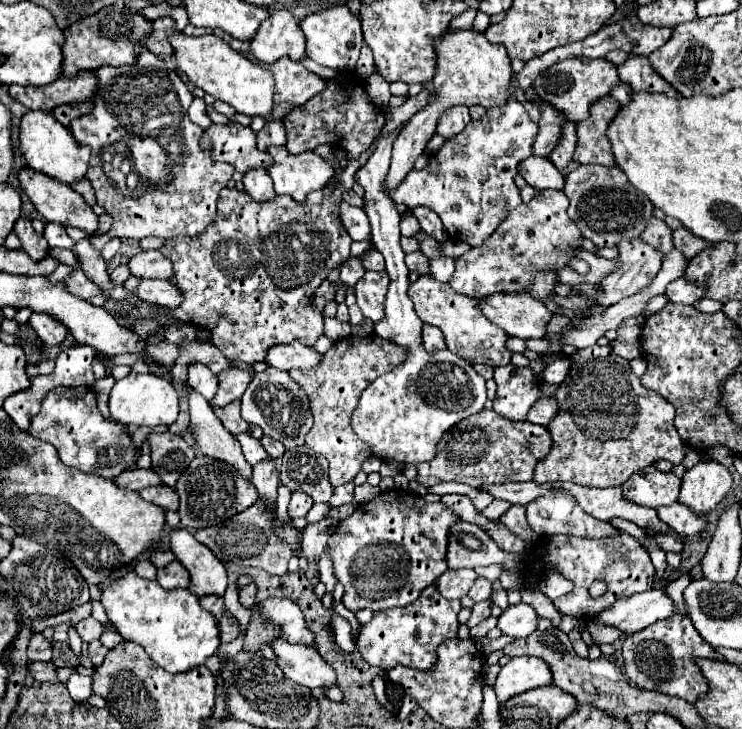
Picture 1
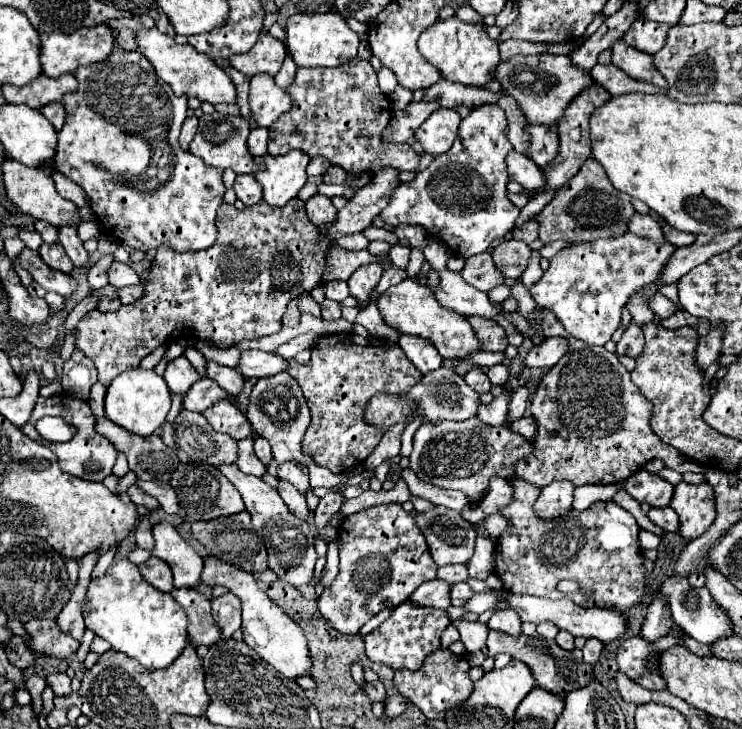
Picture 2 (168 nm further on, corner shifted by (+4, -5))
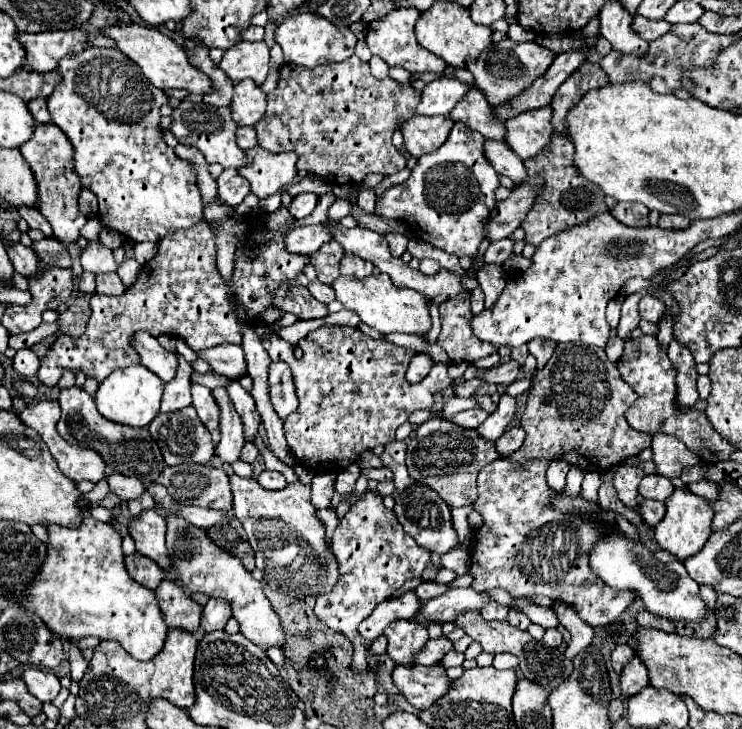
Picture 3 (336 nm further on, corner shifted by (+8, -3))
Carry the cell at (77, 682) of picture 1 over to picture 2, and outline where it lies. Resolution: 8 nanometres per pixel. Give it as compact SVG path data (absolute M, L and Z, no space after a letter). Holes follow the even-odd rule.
M50 674L50 676L46 678L46 682L52 686L52 690L54 690L56 696L68 696L68 694L72 692L68 674Z

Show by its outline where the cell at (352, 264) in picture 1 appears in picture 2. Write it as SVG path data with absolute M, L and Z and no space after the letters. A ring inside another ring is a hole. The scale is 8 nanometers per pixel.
M332 280L328 284L324 284L324 292L326 292L326 298L328 300L344 300L348 296L348 284L342 282L342 280Z

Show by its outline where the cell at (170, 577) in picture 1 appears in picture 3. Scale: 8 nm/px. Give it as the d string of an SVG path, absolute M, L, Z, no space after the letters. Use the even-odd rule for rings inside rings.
M130 554L124 556L124 566L128 570L128 574L142 586L156 590L156 586L162 582L164 578L164 570L160 566L156 566L156 562L152 562L150 558L144 558L140 554Z

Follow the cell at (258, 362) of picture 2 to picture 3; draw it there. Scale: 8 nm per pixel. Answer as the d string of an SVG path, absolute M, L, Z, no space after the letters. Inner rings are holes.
M220 344L220 346L214 346L212 350L198 352L198 358L204 358L212 366L212 372L228 376L228 378L236 378L238 374L246 372L242 346Z

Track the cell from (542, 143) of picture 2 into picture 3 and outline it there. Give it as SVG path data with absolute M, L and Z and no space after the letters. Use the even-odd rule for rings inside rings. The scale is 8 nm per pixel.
M544 106L540 110L530 110L506 122L506 144L522 160L536 156L552 136L552 108Z

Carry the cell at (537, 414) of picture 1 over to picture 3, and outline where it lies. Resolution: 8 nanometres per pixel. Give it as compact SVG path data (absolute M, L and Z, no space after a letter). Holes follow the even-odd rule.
M512 428L512 430L506 430L498 442L496 442L496 450L500 456L508 458L508 454L514 454L524 442L524 430L522 428Z

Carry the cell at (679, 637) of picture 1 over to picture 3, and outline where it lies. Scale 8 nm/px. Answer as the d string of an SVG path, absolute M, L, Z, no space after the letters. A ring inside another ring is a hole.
M628 644L624 646L616 646L612 652L612 668L616 674L622 672L622 668L632 660L632 648Z

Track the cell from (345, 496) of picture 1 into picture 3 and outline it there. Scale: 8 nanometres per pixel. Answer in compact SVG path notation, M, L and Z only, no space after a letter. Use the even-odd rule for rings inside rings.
M322 472L322 474L316 474L312 478L312 504L320 510L320 508L328 508L330 506L330 500L332 500L332 494L334 494L334 480L336 476L332 472Z

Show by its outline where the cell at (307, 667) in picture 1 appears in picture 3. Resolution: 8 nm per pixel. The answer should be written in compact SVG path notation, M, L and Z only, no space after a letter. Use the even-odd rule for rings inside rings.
M168 514L166 518L166 546L168 546L168 558L172 558L172 568L178 572L178 580L184 588L190 592L202 592L210 598L224 600L232 608L232 616L240 624L240 632L258 644L260 648L268 646L282 646L284 644L284 632L280 626L278 614L272 610L262 584L252 578L252 574L242 566L242 562L220 550L206 534L206 530L198 526L190 526L184 518L178 514Z

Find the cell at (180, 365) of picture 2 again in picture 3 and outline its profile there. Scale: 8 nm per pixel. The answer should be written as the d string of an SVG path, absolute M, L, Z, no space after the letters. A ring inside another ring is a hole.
M136 332L132 336L132 348L138 352L140 362L156 376L160 376L162 382L170 382L176 376L176 356L164 350L148 332Z

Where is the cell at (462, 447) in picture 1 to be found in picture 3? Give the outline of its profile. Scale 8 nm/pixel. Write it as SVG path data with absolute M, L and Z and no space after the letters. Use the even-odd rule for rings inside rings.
M430 420L418 426L416 436L408 442L406 468L412 480L432 486L446 500L446 504L454 508L474 504L474 500L478 498L476 492L478 472L498 458L500 456L494 444L484 442L476 430L464 430L448 420Z

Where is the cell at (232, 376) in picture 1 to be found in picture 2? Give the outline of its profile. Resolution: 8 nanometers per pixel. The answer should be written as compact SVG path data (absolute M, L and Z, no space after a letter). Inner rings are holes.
M204 378L198 384L192 386L192 390L184 396L184 406L190 412L204 412L204 408L210 408L212 404L230 398L228 392L224 392L224 388L220 388L216 384L216 380Z

